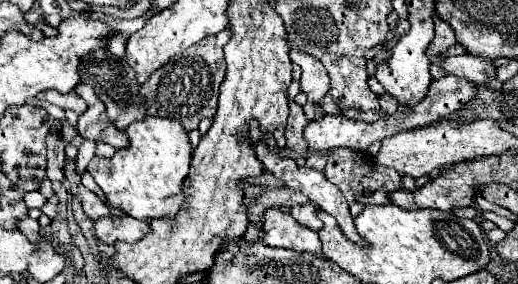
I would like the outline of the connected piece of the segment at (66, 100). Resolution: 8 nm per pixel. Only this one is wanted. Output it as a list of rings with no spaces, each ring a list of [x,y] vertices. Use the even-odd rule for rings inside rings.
[[[52,89],[52,91],[46,91],[46,93],[44,93],[44,99],[50,101],[50,103],[60,105],[62,109],[70,109],[70,111],[74,111],[74,113],[78,113],[78,115],[86,111],[86,103],[84,103],[84,99],[78,97],[74,89],[72,89],[70,93],[66,93],[66,95],[62,95],[62,93],[54,93],[54,89]]]

